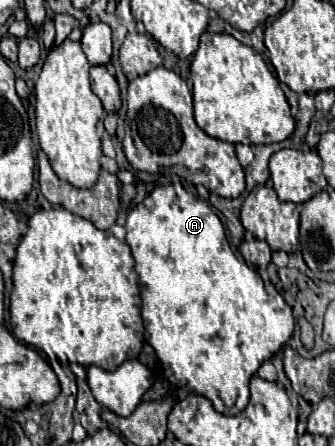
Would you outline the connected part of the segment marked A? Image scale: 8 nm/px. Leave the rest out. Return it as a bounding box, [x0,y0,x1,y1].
[125,182,295,416]

